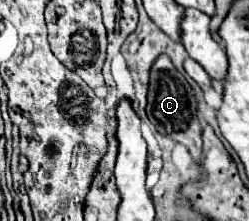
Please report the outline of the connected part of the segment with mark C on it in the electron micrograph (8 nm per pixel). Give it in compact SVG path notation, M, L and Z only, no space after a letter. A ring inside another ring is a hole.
M165 55L157 57L157 61L153 61L153 69L149 71L149 93L145 111L149 121L161 135L177 143L183 143L189 149L195 163L201 159L201 125L197 121L197 101L193 89L189 87L185 75L179 73L173 61L169 61L169 57Z

